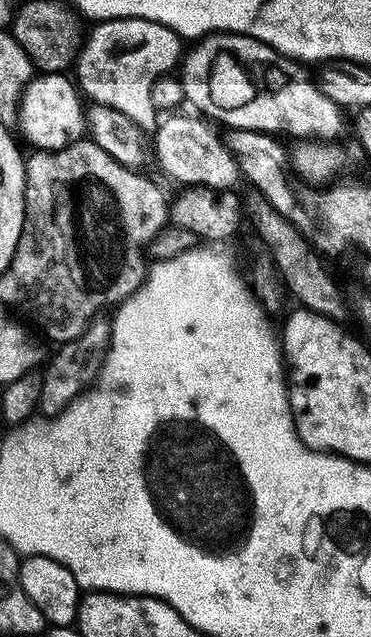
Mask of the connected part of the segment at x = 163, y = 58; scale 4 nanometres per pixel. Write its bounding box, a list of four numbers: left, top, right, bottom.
[74,19,181,117]

